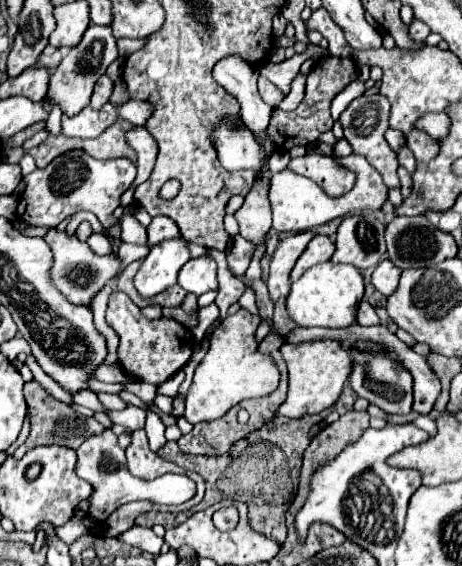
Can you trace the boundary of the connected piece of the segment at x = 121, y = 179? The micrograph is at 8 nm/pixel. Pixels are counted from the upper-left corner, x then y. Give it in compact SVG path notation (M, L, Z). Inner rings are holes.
M72 150L24 178L26 190L18 198L18 218L32 226L56 226L80 210L90 210L104 228L110 228L116 224L112 214L120 206L120 196L130 188L134 178L136 166L130 160L96 160L86 152Z

